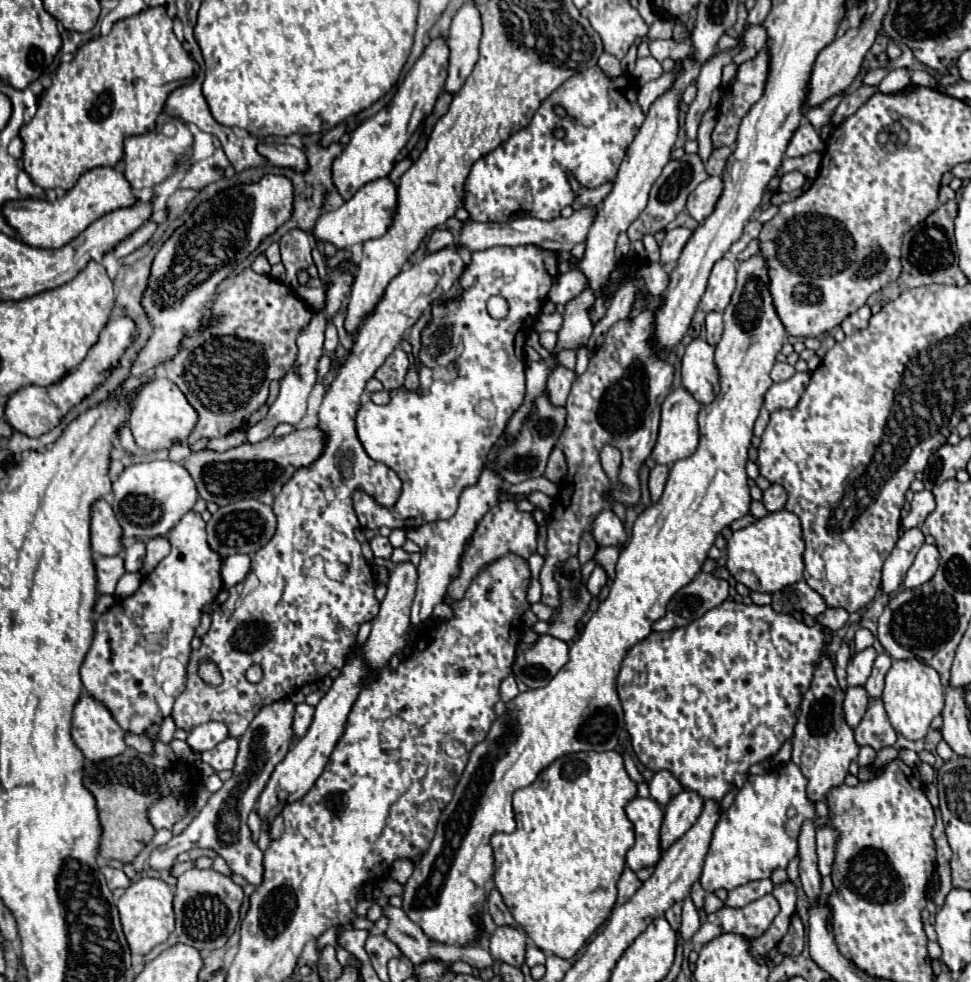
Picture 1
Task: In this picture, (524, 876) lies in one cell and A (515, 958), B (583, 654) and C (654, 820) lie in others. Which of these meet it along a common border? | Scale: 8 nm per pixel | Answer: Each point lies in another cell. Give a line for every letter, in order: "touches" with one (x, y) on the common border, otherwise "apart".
A: touches (523, 932)
B: touches (525, 787)
C: touches (633, 829)

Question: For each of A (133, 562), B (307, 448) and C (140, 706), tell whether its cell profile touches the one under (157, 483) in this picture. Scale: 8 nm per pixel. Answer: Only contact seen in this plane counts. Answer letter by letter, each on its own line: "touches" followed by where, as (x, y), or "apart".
A: touches (137, 539)
B: touches (192, 479)
C: touches (179, 519)

